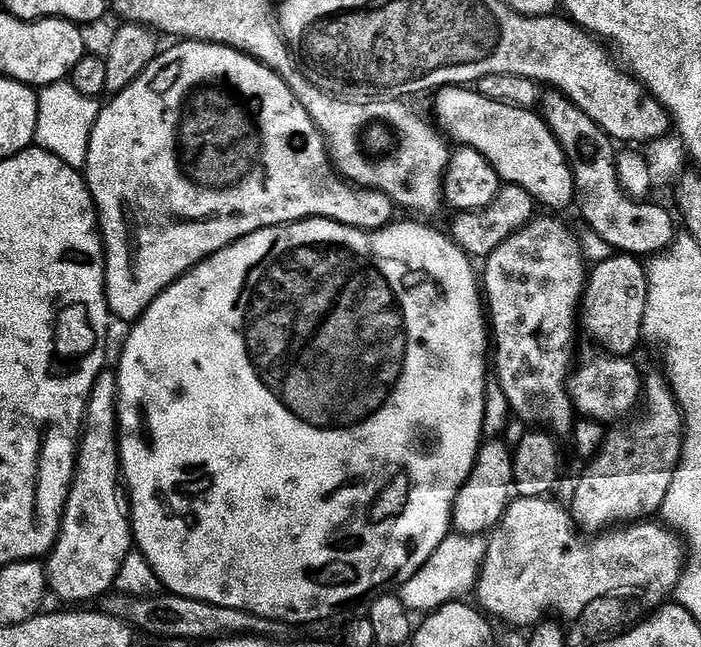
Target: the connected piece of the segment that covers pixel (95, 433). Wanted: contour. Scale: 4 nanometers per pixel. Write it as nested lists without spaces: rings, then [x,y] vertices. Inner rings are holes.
[[[103,385],[96,386],[84,420],[86,434],[80,452],[78,450],[77,469],[62,512],[61,534],[46,562],[49,589],[54,596],[68,602],[92,600],[113,589],[127,561],[126,556],[134,548],[134,528],[118,498],[118,482],[122,474],[119,446],[102,446],[114,436],[112,425],[118,422],[113,389],[111,392]],[[111,512],[118,513],[118,522],[88,522],[90,514],[108,520]]]

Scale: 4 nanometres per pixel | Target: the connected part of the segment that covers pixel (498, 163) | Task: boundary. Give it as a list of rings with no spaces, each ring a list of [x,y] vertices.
[[[468,86],[439,89],[439,96],[440,116],[451,134],[461,140],[461,145],[483,154],[496,167],[504,184],[517,184],[526,189],[533,200],[543,207],[545,204],[548,210],[564,208],[575,201],[576,177],[572,174],[572,165],[543,115],[527,108],[516,108],[513,104],[494,102]]]

